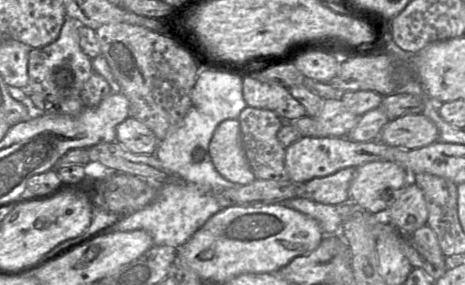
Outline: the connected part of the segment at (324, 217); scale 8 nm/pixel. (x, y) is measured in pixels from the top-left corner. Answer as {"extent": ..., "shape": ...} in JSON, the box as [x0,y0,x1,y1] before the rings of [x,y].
{"extent":[283,197,342,236],"shape":[[[301,197],[285,201],[283,205],[315,219],[325,236],[339,234],[341,230],[342,220],[339,206],[326,205]]]}

